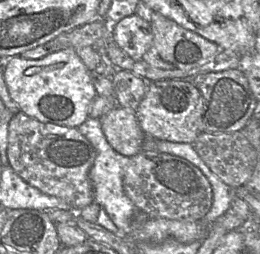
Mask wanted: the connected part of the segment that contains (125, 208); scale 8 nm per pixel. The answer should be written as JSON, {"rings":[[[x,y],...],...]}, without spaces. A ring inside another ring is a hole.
{"rings":[[[89,117],[78,127],[78,130],[89,140],[96,152],[94,164],[89,172],[94,202],[104,208],[110,219],[119,228],[120,234],[127,235],[131,231],[133,217],[138,211],[123,189],[123,174],[131,157],[121,155],[112,148],[102,131],[99,119]]]}

